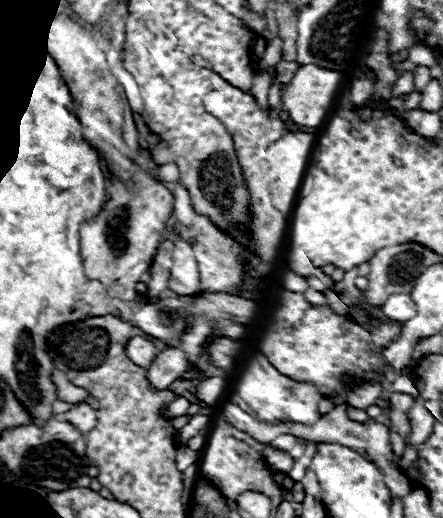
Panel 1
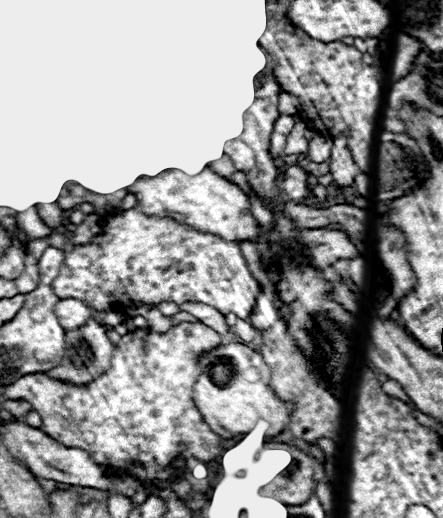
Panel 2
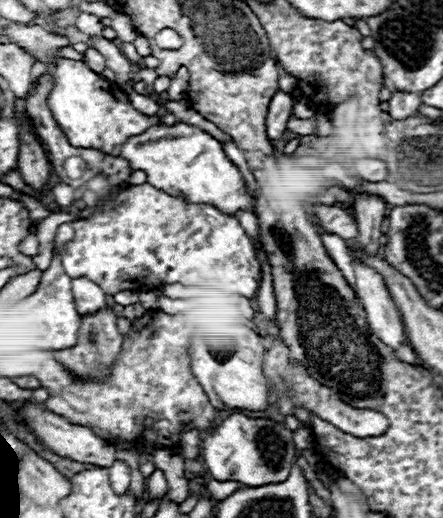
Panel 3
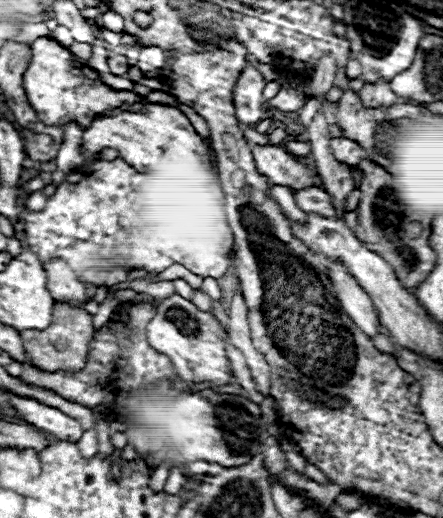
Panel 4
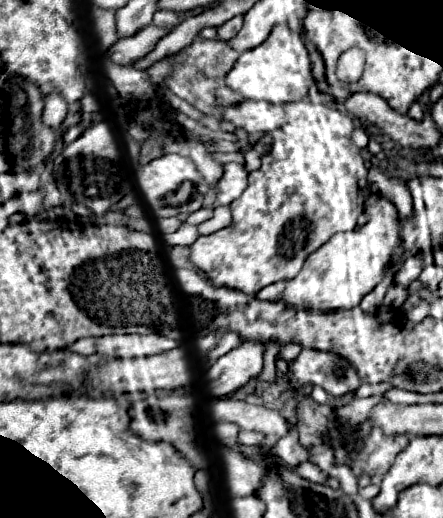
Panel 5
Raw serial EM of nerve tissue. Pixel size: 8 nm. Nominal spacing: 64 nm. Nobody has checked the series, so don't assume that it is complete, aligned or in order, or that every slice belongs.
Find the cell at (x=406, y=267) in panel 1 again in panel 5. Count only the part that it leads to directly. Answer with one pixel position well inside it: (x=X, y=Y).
(x=197, y=78)

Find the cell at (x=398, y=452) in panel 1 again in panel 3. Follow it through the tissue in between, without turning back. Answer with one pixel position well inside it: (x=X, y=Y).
(x=64, y=194)

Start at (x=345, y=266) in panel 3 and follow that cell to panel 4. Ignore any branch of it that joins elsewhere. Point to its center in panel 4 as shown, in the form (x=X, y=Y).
(x=285, y=198)

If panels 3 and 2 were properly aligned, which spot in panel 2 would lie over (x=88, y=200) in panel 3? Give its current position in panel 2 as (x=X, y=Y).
(x=75, y=221)

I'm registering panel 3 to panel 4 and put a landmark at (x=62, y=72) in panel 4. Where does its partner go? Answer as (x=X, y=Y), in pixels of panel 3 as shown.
(x=91, y=94)

